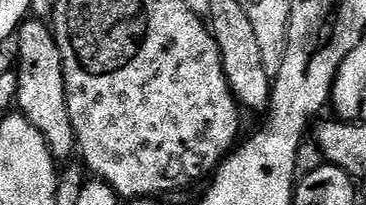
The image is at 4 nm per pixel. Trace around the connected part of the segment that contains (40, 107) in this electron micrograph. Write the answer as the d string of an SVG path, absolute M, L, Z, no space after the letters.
M27 18L16 33L18 40L18 60L16 56L16 75L18 94L16 108L21 115L36 126L44 138L55 161L61 162L65 156L74 156L76 145L72 118L68 118L68 98L64 90L64 70L60 50L54 41L54 34L49 23L41 19Z

